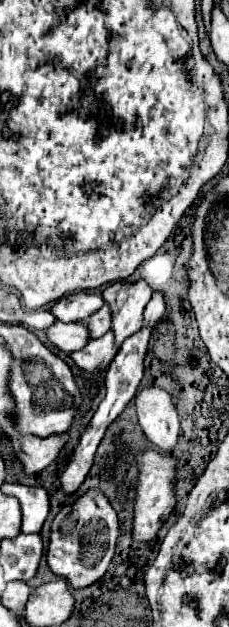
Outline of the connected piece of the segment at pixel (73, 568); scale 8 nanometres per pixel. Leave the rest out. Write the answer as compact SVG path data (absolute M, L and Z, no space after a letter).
M89 489L73 505L63 505L51 523L51 543L47 563L51 571L71 583L71 587L87 587L101 579L115 555L119 537L119 519L107 497L99 489Z

